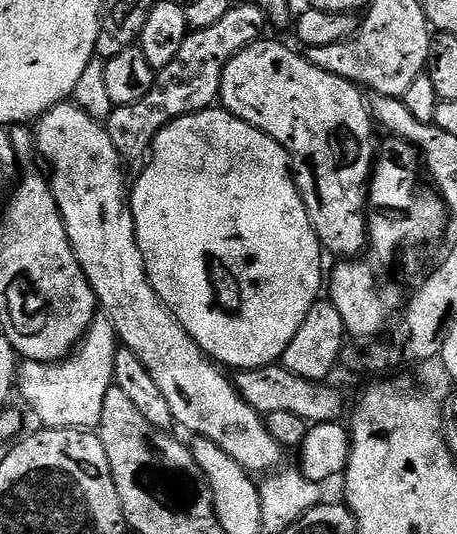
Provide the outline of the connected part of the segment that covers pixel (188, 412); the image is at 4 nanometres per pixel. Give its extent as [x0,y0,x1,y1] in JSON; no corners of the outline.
[35,103,283,475]

